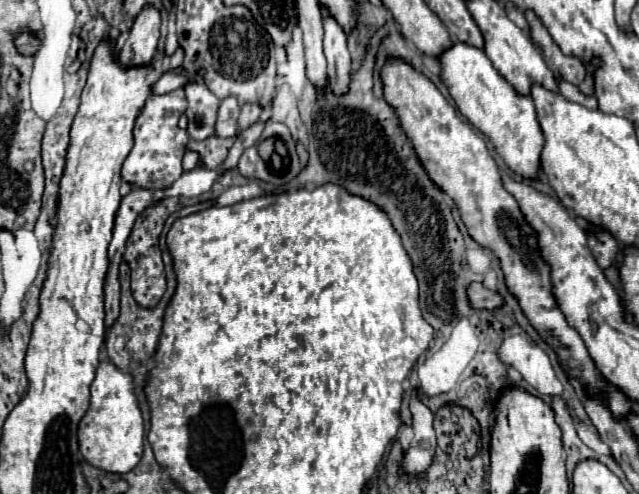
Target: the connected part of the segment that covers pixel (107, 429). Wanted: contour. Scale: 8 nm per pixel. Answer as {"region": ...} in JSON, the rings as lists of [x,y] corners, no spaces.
{"region":[[[101,359],[99,369],[95,373],[95,381],[91,383],[91,401],[89,411],[79,423],[79,451],[85,457],[87,463],[91,463],[97,469],[109,471],[109,473],[127,473],[131,471],[141,455],[143,455],[143,417],[137,405],[137,399],[133,395],[133,379],[129,373],[119,371],[113,363],[107,359]]]}

